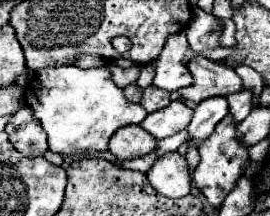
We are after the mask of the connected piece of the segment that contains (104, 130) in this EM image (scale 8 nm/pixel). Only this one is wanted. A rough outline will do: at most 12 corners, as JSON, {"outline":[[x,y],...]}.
{"outline":[[108,65],[44,67],[24,91],[50,151],[106,151],[148,111]]}

